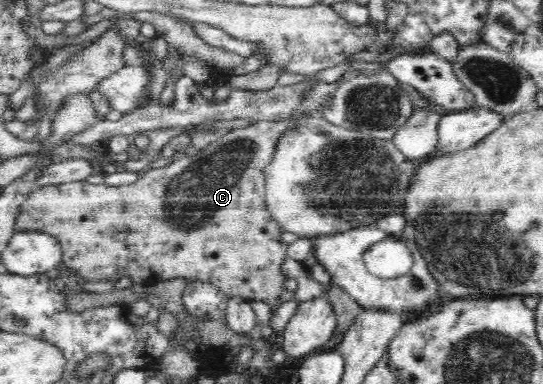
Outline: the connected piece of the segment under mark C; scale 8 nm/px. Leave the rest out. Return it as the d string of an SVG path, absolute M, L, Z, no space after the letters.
M331 92L318 106L312 110L299 114L296 118L289 116L285 119L278 120L259 120L253 121L251 125L245 128L237 128L225 134L217 141L203 147L198 153L193 155L183 154L173 159L172 163L161 168L147 168L139 173L139 177L135 183L129 185L121 185L120 187L108 187L105 184L91 184L86 180L79 180L75 182L65 182L60 184L49 184L45 187L40 187L34 190L21 207L20 215L16 222L16 231L19 234L27 234L28 232L41 232L57 239L58 244L63 248L62 267L68 269L76 269L80 275L85 279L91 281L115 281L123 277L128 277L132 283L148 282L151 276L157 276L160 280L175 280L183 278L185 280L199 279L200 281L211 282L221 291L227 295L237 295L247 297L250 301L259 301L265 303L269 309L269 319L275 319L279 309L283 307L283 303L288 300L290 292L287 292L287 277L282 273L283 263L287 259L287 246L282 243L280 235L282 234L281 228L277 223L273 222L270 212L266 209L264 199L264 186L266 179L264 177L265 167L275 159L277 153L277 143L289 134L289 131L296 130L297 127L307 121L309 118L322 119L322 114L329 109L331 101L333 101L335 94Z

